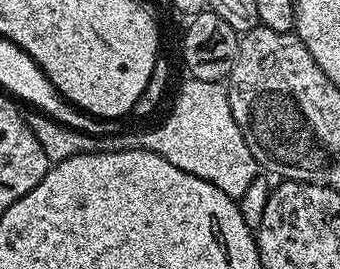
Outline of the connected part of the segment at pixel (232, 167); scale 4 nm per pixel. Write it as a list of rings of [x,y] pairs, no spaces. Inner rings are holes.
[[[167,113],[162,124],[145,133],[127,133],[125,135],[107,135],[98,137],[82,132],[59,121],[37,115],[30,120],[35,137],[44,147],[49,161],[61,163],[67,157],[81,155],[83,152],[128,151],[131,148],[143,148],[171,161],[176,168],[191,172],[203,179],[208,179],[217,188],[222,188],[228,196],[239,199],[245,194],[258,174],[259,168],[253,154],[243,141],[242,131],[235,124],[235,119],[173,119]]]

